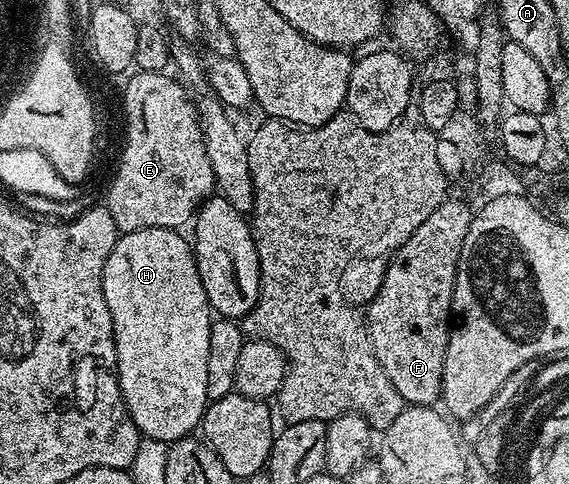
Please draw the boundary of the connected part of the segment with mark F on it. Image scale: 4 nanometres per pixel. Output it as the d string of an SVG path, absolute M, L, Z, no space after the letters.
M446 198L440 203L438 210L434 210L434 214L430 214L430 218L426 218L426 222L422 222L422 226L418 226L418 230L414 230L410 238L406 238L396 255L389 260L388 269L384 272L384 281L380 283L380 289L376 291L375 298L366 309L368 337L386 378L394 382L394 390L402 394L405 405L418 408L435 405L441 399L448 334L454 320L454 282L462 254L462 242L466 242L468 227L474 215L471 207L468 209L462 201L452 199Z

